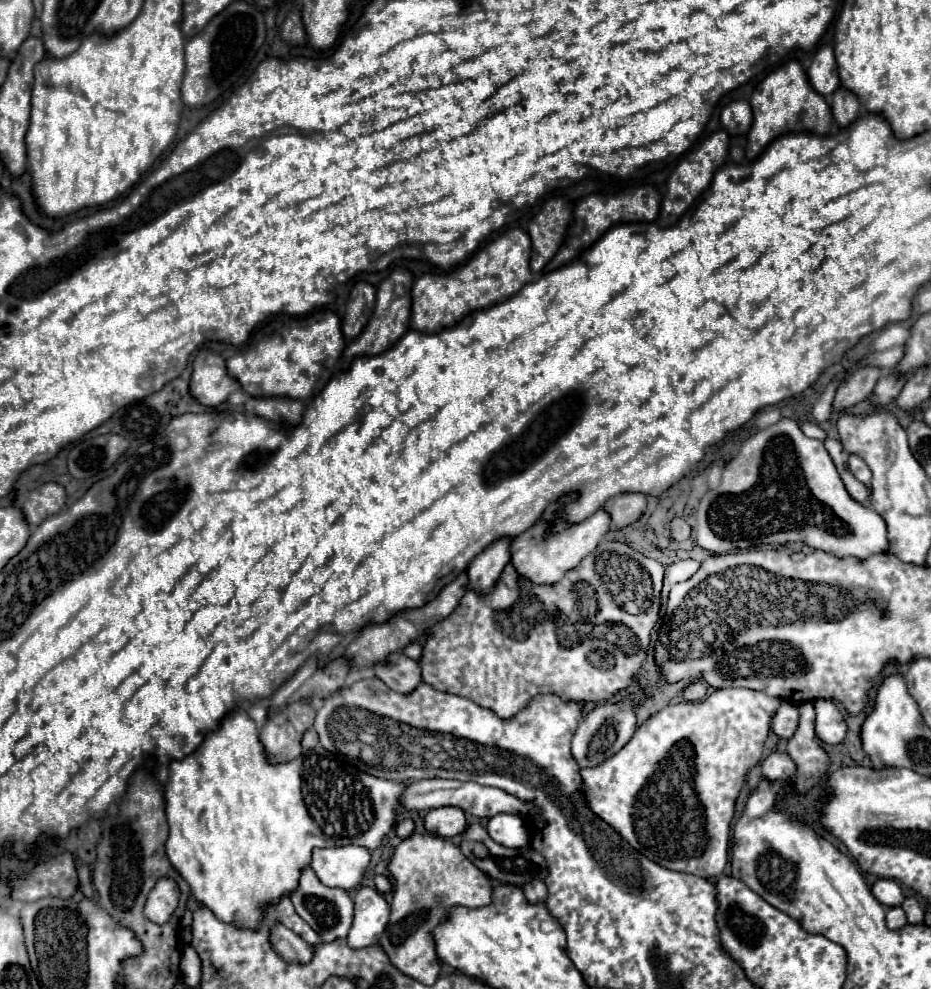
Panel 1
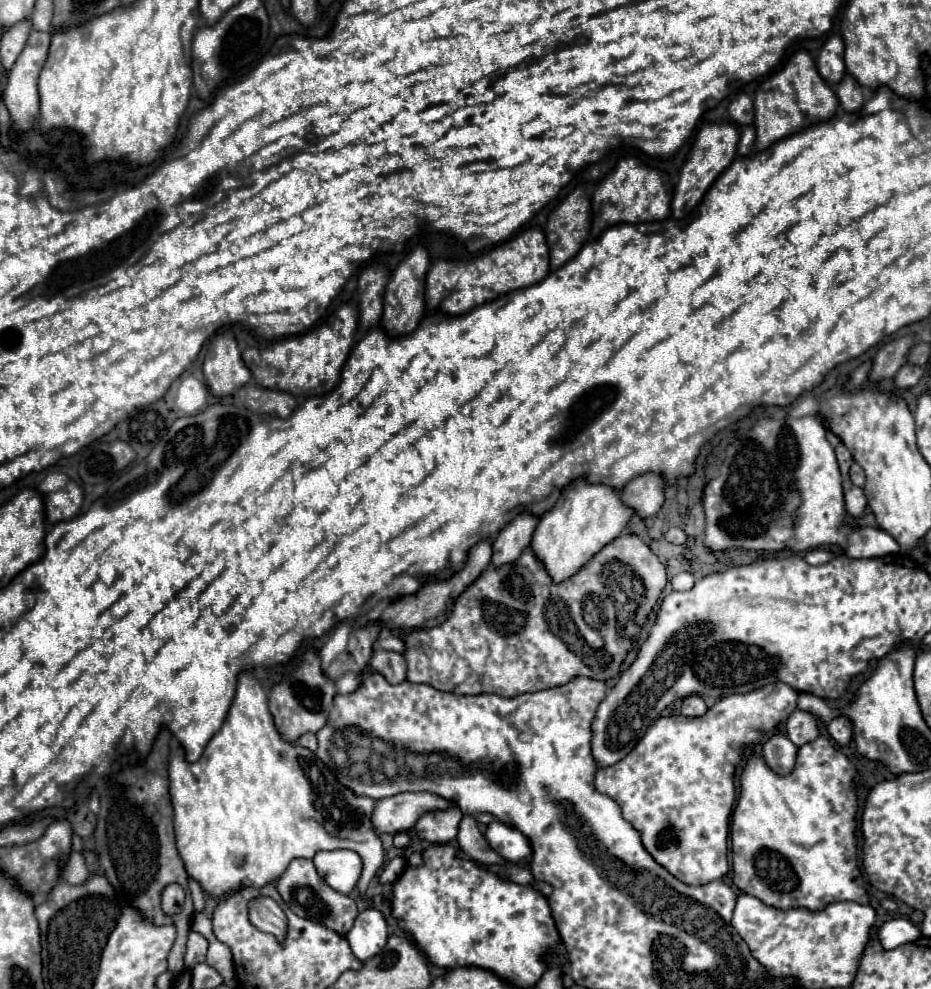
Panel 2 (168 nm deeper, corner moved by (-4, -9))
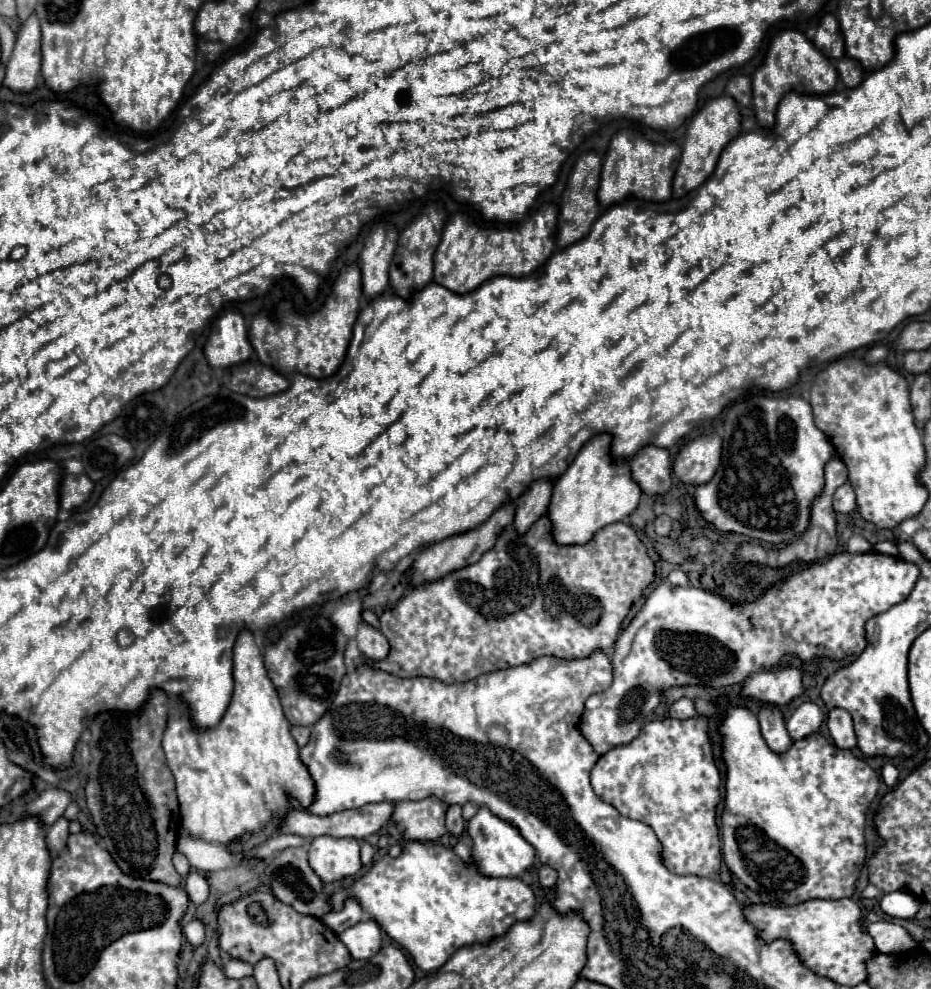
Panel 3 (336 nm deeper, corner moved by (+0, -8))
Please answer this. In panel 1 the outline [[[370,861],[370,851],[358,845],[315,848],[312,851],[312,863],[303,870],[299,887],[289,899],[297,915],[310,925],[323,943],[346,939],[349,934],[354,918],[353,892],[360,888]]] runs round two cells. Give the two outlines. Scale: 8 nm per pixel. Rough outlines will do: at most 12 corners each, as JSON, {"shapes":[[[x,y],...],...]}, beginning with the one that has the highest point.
{"shapes":[[[315,848],[310,867],[323,885],[360,888],[370,851]],[[310,866],[289,896],[323,943],[346,939],[353,893],[323,885]]]}

